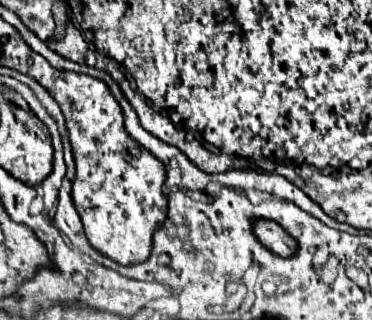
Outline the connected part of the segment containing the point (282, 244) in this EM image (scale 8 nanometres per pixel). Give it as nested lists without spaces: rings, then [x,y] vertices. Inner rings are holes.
[[[264,218],[254,220],[252,232],[262,246],[266,246],[270,252],[282,258],[288,258],[296,252],[296,240],[290,238],[290,234],[274,220],[264,220]]]

